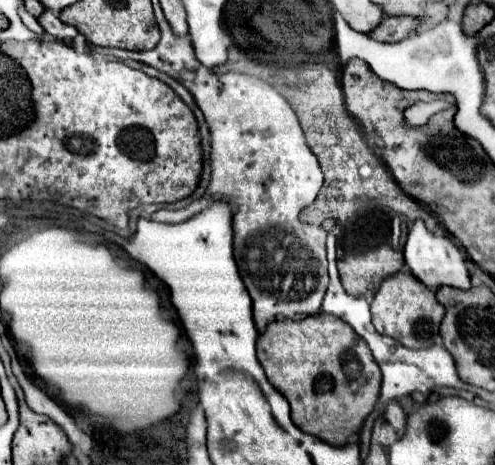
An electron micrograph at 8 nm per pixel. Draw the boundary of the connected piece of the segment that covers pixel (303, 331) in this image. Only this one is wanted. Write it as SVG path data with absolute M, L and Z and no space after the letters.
M315 314L307 316L303 320L275 320L271 322L263 334L257 338L257 356L259 362L269 378L269 382L287 398L291 406L291 420L311 436L317 436L333 446L347 444L349 436L359 432L363 426L363 420L373 410L373 404L379 396L381 388L381 370L371 356L369 346L365 340L361 340L351 330L349 324L345 324L341 318L331 314Z

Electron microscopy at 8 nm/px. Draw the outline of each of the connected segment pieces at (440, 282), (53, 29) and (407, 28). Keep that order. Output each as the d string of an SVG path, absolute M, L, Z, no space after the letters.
M415 220L413 228L409 230L409 238L405 244L405 262L411 268L411 272L429 288L441 288L441 286L453 286L461 290L471 288L469 272L465 266L465 254L453 244L449 236L429 232L423 220Z
M45 10L37 20L39 20L39 24L43 26L45 34L49 34L49 36L53 36L53 38L59 38L59 40L63 40L63 42L71 42L71 40L77 36L77 30L75 30L73 26L61 22L61 20L59 20L57 16L53 16L53 12L49 12L49 10Z
M387 16L371 32L371 36L383 42L399 42L401 38L407 38L417 28L417 24L419 22L413 16Z

